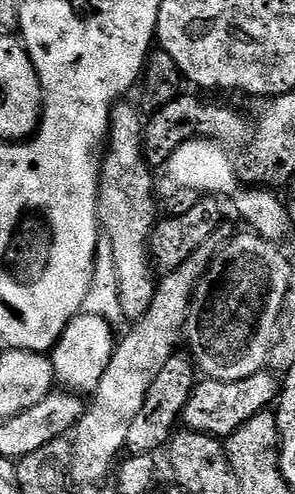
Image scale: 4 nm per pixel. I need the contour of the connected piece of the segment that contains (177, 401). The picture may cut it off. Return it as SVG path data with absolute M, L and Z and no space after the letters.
M175 352L174 356L164 363L160 375L156 375L152 387L148 387L148 399L140 407L136 420L128 431L125 452L129 456L157 454L157 449L165 450L169 446L170 438L174 436L182 420L182 412L192 395L196 384L196 366L185 352Z

